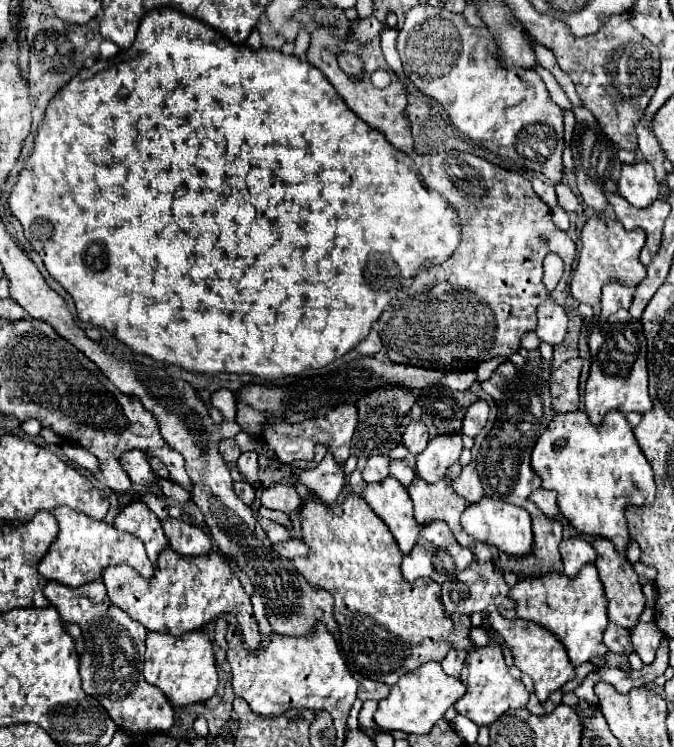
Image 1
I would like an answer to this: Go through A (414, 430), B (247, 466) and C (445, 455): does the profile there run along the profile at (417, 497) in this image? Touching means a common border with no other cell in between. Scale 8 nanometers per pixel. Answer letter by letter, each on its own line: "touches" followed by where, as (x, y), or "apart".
A: apart
B: apart
C: touches (426, 481)

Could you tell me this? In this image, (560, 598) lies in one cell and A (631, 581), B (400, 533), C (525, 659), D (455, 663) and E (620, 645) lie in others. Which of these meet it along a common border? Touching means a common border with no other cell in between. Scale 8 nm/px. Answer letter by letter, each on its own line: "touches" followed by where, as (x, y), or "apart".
A: touches (603, 591)
B: apart
C: touches (551, 633)
D: apart
E: touches (603, 636)

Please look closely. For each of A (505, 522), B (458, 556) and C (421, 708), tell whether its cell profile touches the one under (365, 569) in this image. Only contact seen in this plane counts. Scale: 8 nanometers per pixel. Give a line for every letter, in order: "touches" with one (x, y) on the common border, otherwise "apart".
A: apart
B: touches (417, 578)
C: touches (414, 670)

